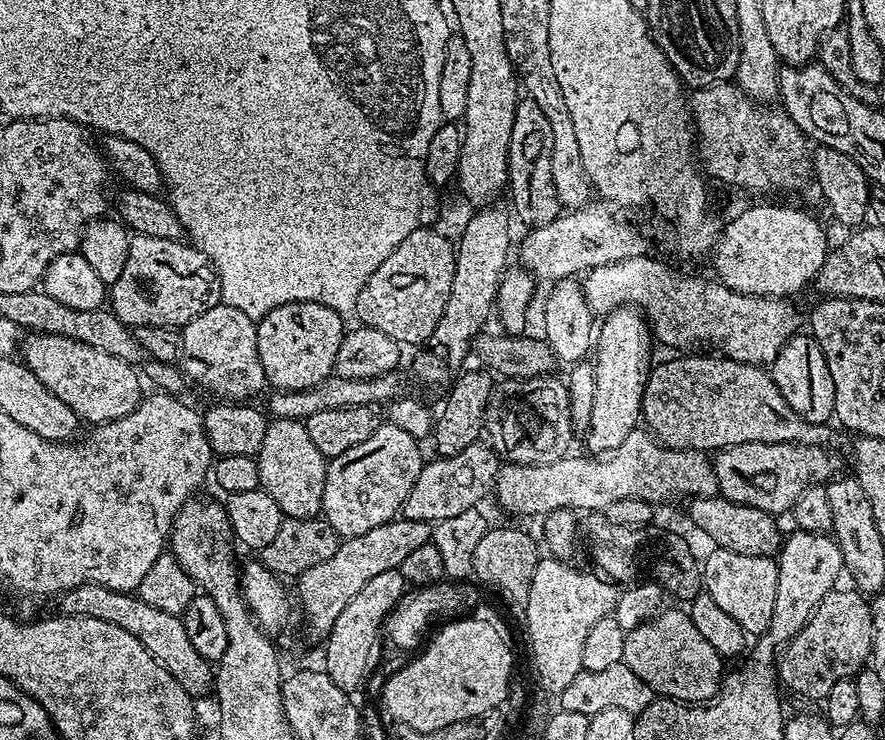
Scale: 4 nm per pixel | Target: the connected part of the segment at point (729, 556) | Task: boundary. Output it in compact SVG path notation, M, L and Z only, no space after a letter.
M713 547L712 553L702 560L702 588L742 626L742 630L748 633L749 637L759 638L770 626L774 618L774 598L778 598L778 566L776 560L770 556L755 556L754 554L734 554L734 550Z

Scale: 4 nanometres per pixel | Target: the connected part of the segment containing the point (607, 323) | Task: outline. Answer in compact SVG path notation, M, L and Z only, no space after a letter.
M625 306L622 308L616 308L613 312L608 313L607 316L603 317L599 321L598 331L594 336L594 356L596 354L596 360L592 364L592 369L594 370L594 407L592 413L590 413L590 422L586 429L586 435L588 435L588 448L587 451L592 454L607 454L612 452L615 448L622 444L623 439L626 438L626 434L637 431L638 425L642 420L642 409L644 406L644 387L648 381L648 373L650 371L650 363L648 364L648 359L652 356L652 344L654 345L654 337L648 327L647 320L644 319L644 313L640 311L639 308L634 308L631 306Z

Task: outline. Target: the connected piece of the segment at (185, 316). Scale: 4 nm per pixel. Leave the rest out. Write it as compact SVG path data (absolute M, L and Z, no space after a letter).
M133 235L130 250L126 254L126 266L118 277L118 282L110 286L110 310L123 324L138 328L183 329L198 314L210 310L221 303L220 277L217 276L211 260L203 256L195 246L188 242L150 238Z

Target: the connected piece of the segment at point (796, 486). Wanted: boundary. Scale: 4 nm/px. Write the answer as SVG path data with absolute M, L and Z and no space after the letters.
M746 442L721 448L714 456L716 487L719 495L742 506L754 506L773 514L791 513L798 494L811 484L824 484L837 475L836 460L827 447L819 444L771 444Z

